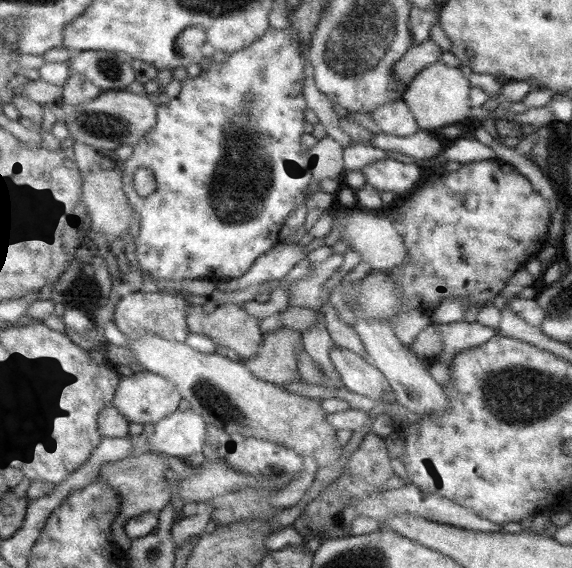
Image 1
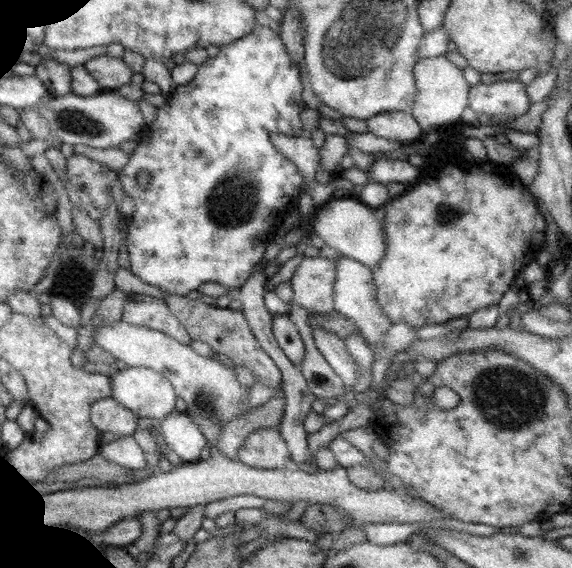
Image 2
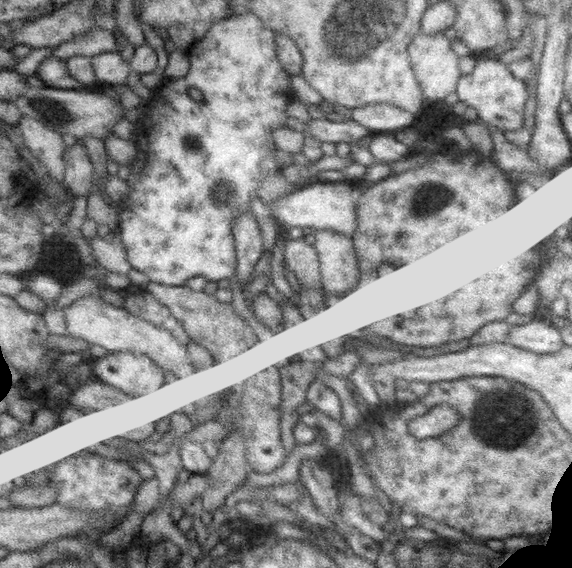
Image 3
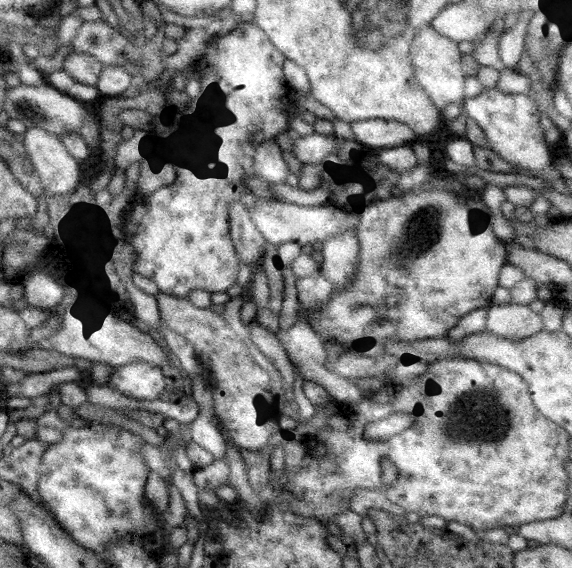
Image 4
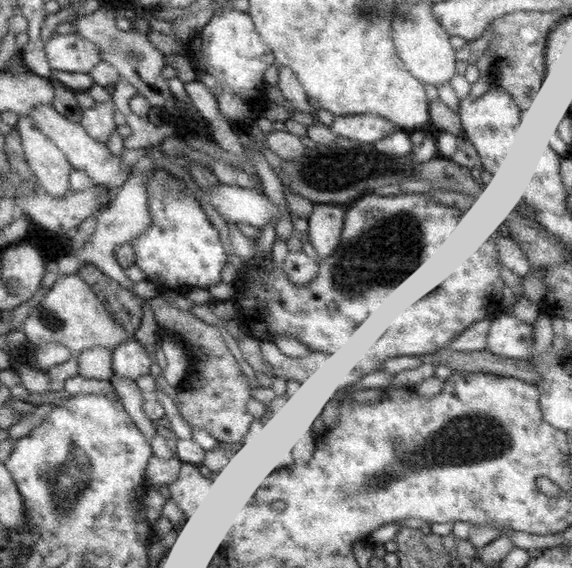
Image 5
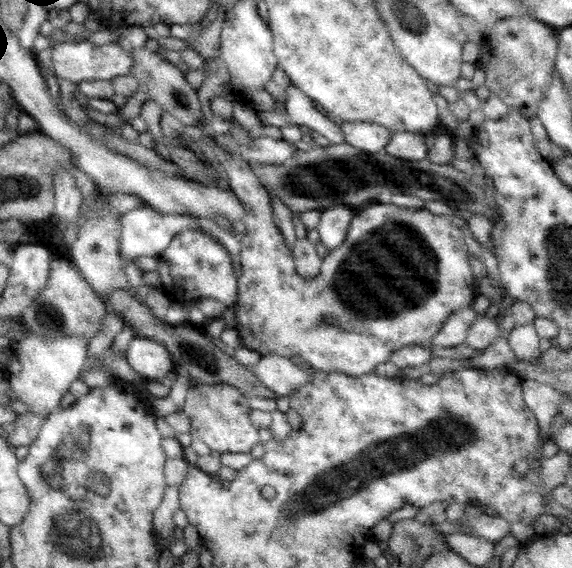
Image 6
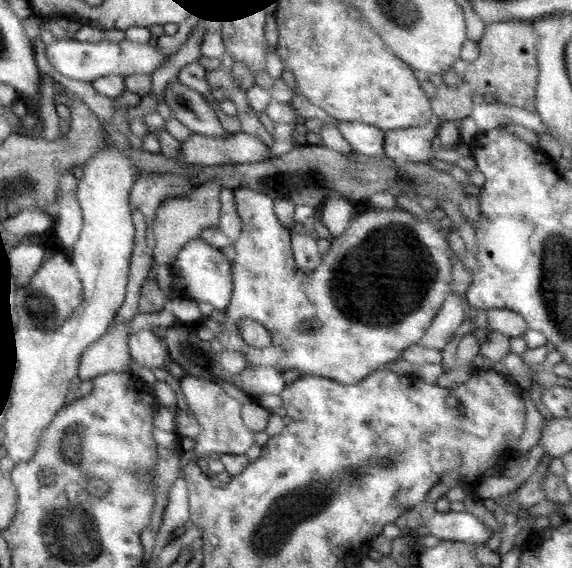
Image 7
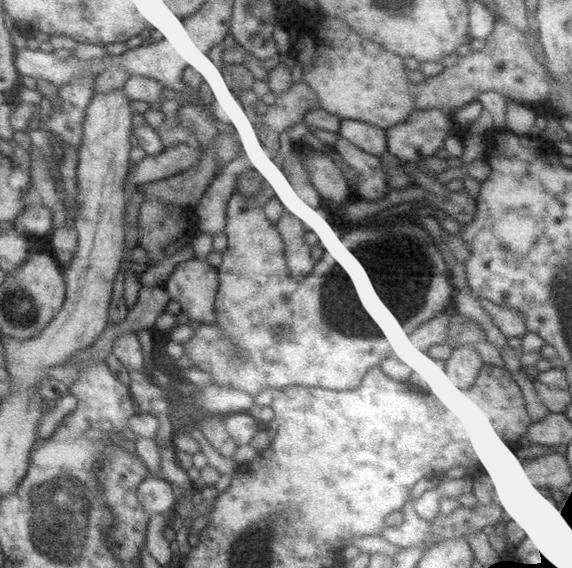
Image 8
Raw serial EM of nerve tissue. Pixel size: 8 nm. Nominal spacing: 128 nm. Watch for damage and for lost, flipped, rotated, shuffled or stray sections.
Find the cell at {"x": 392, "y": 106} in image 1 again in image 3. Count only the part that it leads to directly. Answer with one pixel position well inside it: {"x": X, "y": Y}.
{"x": 381, "y": 118}

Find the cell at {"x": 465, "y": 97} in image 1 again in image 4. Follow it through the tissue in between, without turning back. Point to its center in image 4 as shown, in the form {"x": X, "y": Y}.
{"x": 437, "y": 61}

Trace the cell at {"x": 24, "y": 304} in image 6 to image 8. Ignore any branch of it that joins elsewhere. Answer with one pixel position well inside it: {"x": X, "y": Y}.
{"x": 11, "y": 250}

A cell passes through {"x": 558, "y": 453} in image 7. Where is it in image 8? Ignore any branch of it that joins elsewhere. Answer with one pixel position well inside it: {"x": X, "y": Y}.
{"x": 558, "y": 430}

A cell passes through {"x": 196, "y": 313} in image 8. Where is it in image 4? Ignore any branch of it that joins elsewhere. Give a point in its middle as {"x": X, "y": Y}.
{"x": 181, "y": 237}

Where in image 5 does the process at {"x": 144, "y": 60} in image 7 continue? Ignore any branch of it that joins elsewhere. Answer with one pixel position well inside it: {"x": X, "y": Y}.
{"x": 71, "y": 52}

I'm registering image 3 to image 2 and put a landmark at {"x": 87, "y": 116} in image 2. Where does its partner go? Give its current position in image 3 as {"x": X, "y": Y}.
{"x": 83, "y": 109}

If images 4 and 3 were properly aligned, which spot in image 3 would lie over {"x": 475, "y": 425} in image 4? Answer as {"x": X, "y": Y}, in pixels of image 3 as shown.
{"x": 482, "y": 438}

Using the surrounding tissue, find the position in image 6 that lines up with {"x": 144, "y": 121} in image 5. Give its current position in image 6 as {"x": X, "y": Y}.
{"x": 157, "y": 130}

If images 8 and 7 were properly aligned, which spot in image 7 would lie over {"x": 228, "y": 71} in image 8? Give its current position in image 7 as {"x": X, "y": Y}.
{"x": 224, "y": 74}

